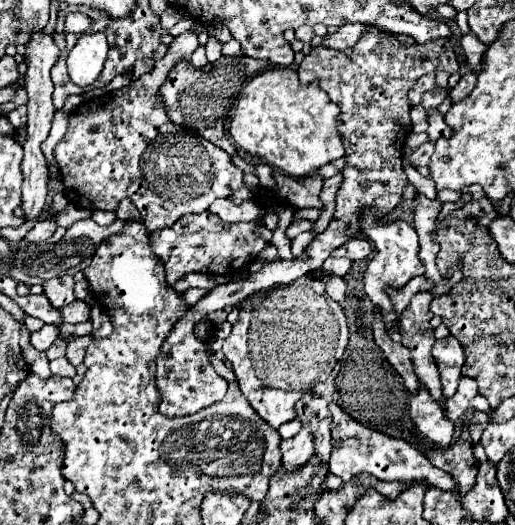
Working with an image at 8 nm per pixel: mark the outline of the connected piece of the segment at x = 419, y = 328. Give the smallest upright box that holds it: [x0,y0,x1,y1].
[400,292,444,404]

